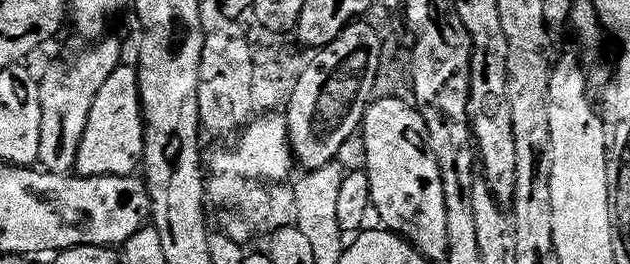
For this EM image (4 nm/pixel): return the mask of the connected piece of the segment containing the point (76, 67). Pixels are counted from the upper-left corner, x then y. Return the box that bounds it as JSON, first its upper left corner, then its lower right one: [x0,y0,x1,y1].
[38,35,123,175]

